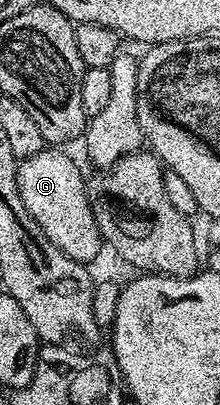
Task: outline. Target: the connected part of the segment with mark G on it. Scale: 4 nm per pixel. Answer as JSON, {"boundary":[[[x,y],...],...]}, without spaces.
{"boundary":[[[46,147],[43,151],[39,151],[39,155],[31,155],[18,164],[19,195],[23,199],[23,207],[27,207],[27,211],[31,215],[31,219],[35,219],[35,223],[39,223],[39,227],[45,232],[47,239],[51,239],[51,243],[55,243],[55,247],[59,247],[59,251],[63,251],[63,255],[82,263],[88,263],[94,259],[96,252],[101,247],[101,232],[89,206],[86,174],[81,174],[80,167],[67,154],[61,152],[65,151],[57,147]]]}

